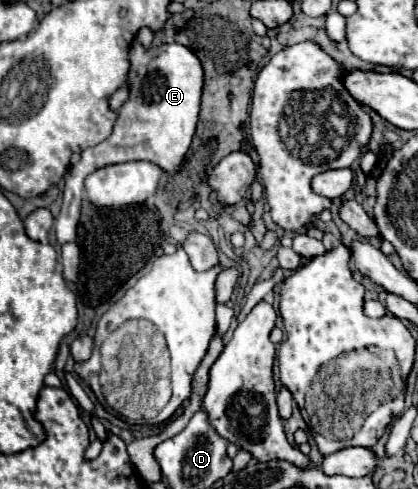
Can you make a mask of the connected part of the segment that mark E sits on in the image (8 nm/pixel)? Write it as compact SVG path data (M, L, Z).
M133 39L129 49L129 63L129 99L117 111L117 121L111 135L99 145L85 149L81 153L81 161L69 167L65 175L63 207L55 219L57 241L61 245L75 241L81 207L79 197L83 193L83 181L91 171L127 161L151 161L163 171L175 171L181 165L195 135L203 89L203 67L199 59L179 43L165 43L159 47L151 45L145 49L137 39Z

